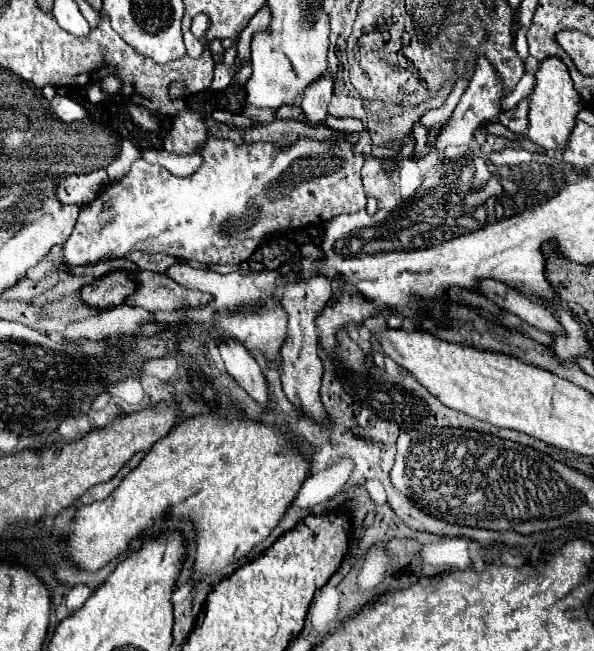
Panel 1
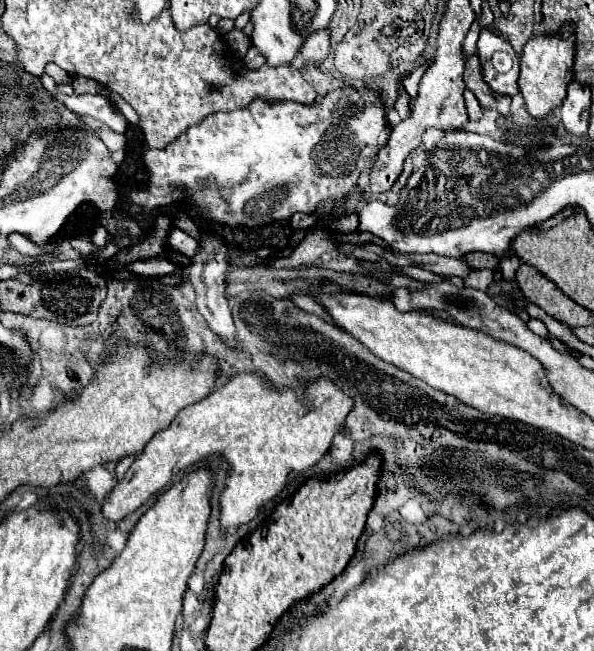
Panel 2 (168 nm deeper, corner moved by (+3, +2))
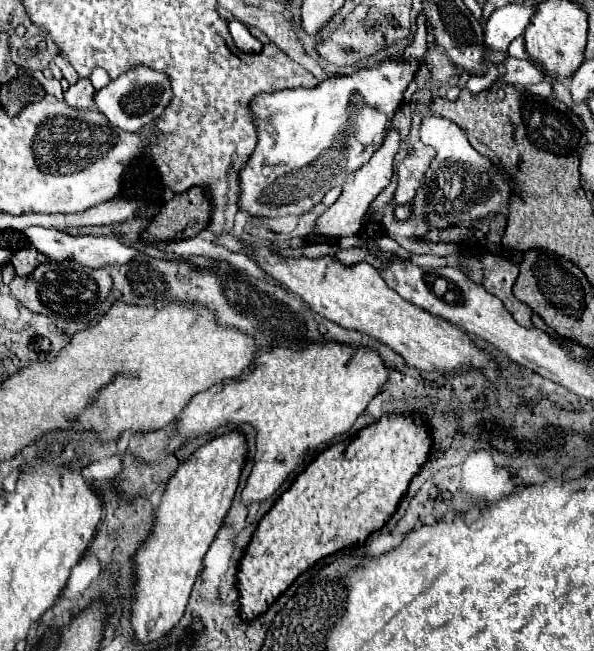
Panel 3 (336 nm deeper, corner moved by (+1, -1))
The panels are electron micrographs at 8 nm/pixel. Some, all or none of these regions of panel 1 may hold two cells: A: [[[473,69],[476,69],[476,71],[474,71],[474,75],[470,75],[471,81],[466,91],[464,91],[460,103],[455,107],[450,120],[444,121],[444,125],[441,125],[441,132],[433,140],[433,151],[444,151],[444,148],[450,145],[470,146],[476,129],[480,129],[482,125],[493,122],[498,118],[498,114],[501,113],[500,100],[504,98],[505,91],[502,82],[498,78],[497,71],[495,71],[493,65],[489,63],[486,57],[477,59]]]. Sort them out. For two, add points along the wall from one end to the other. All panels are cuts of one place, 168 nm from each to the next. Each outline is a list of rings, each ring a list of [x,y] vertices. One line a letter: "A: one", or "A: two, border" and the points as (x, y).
A: one

